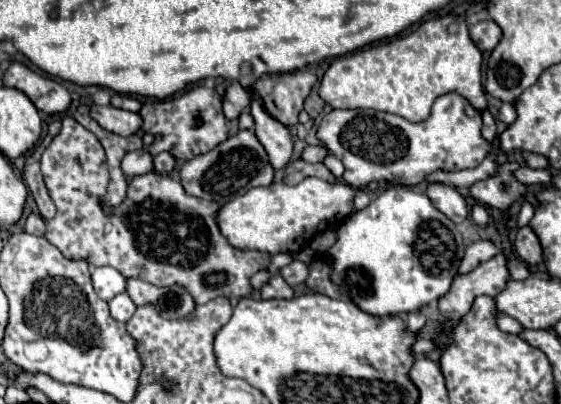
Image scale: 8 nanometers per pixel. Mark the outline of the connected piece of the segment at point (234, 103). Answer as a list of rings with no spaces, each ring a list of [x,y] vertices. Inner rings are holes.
[[[234,81],[224,95],[224,115],[226,119],[238,119],[244,109],[252,105],[252,93],[250,89],[242,87],[238,81]]]

